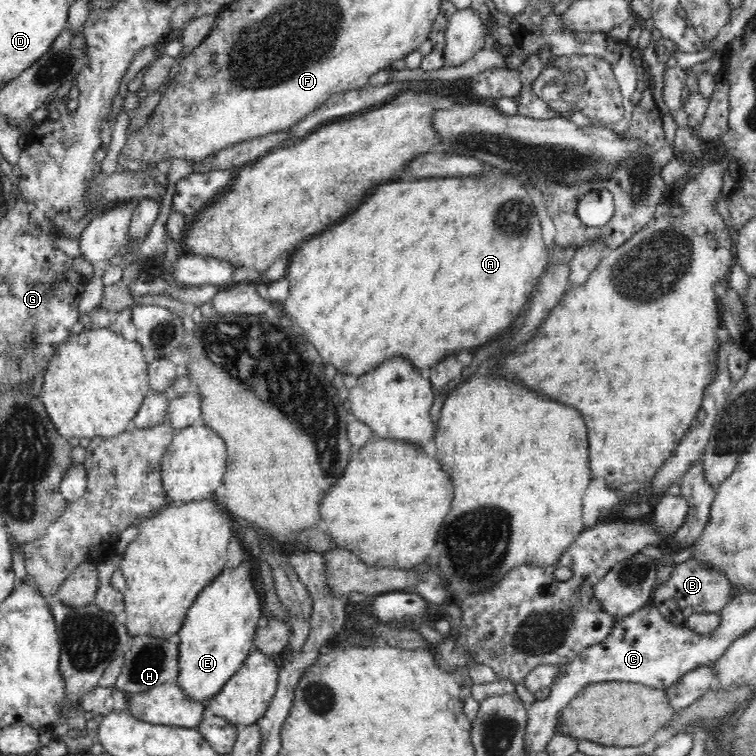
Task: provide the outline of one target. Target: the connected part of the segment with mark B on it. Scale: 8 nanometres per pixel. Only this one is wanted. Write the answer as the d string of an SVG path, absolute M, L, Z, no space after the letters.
M690 557L684 562L675 563L666 582L657 583L652 604L670 621L682 624L694 611L719 612L733 595L732 581L728 579L726 571L712 565L706 566L706 562L698 557Z

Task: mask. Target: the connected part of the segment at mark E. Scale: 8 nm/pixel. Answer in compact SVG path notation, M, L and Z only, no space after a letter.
M242 561L236 568L224 567L198 593L179 632L180 674L177 681L190 697L206 702L242 668L253 649L262 611L256 570L248 561Z

